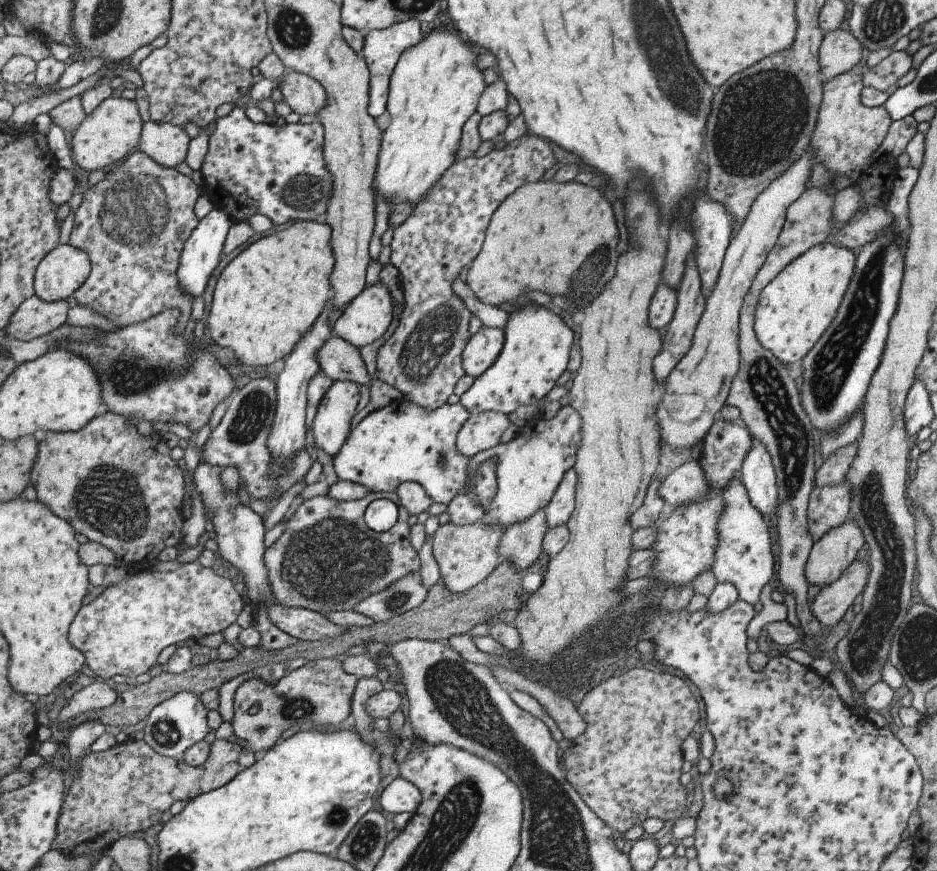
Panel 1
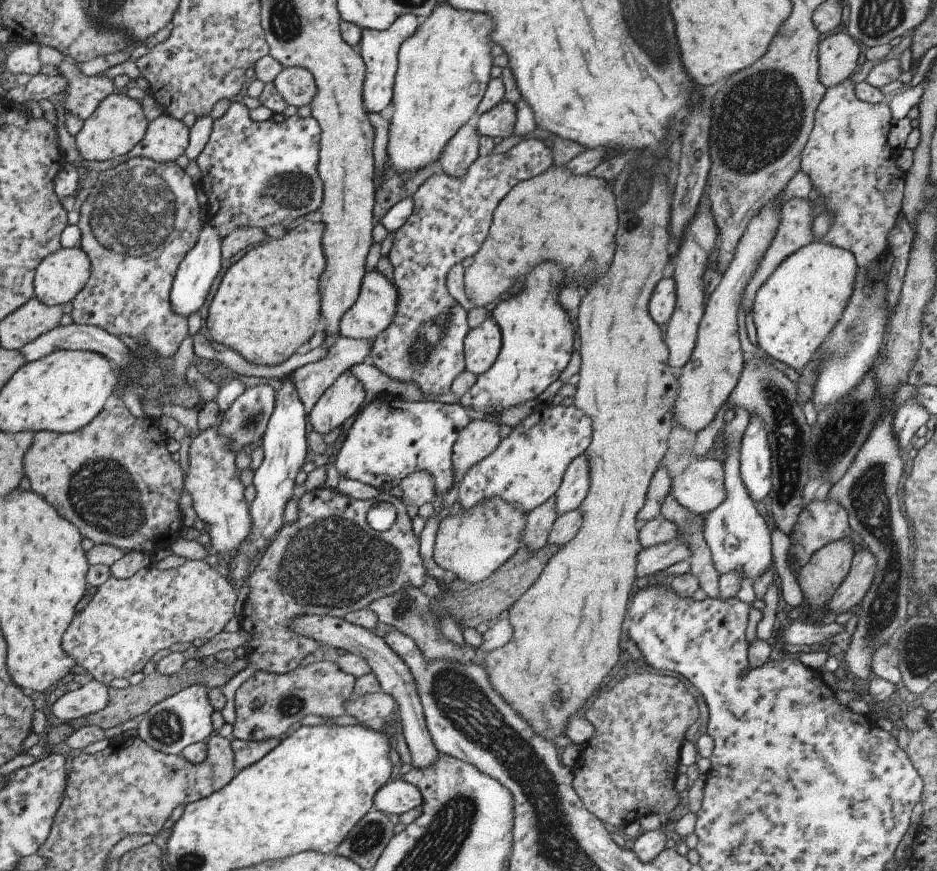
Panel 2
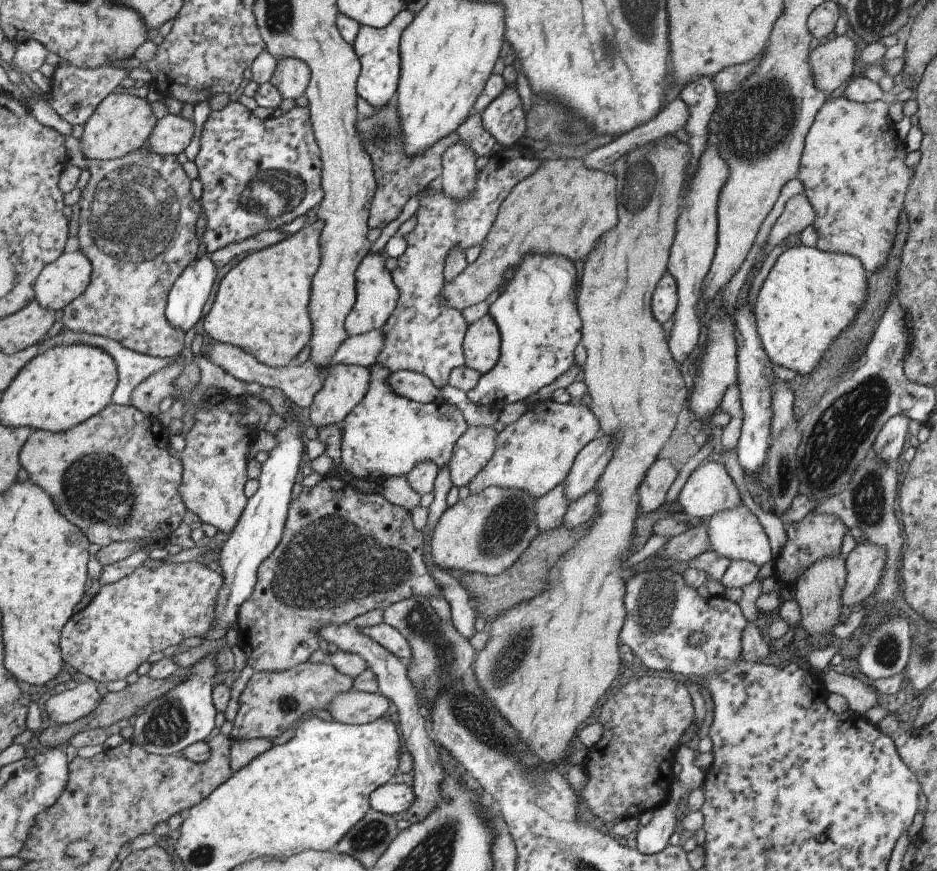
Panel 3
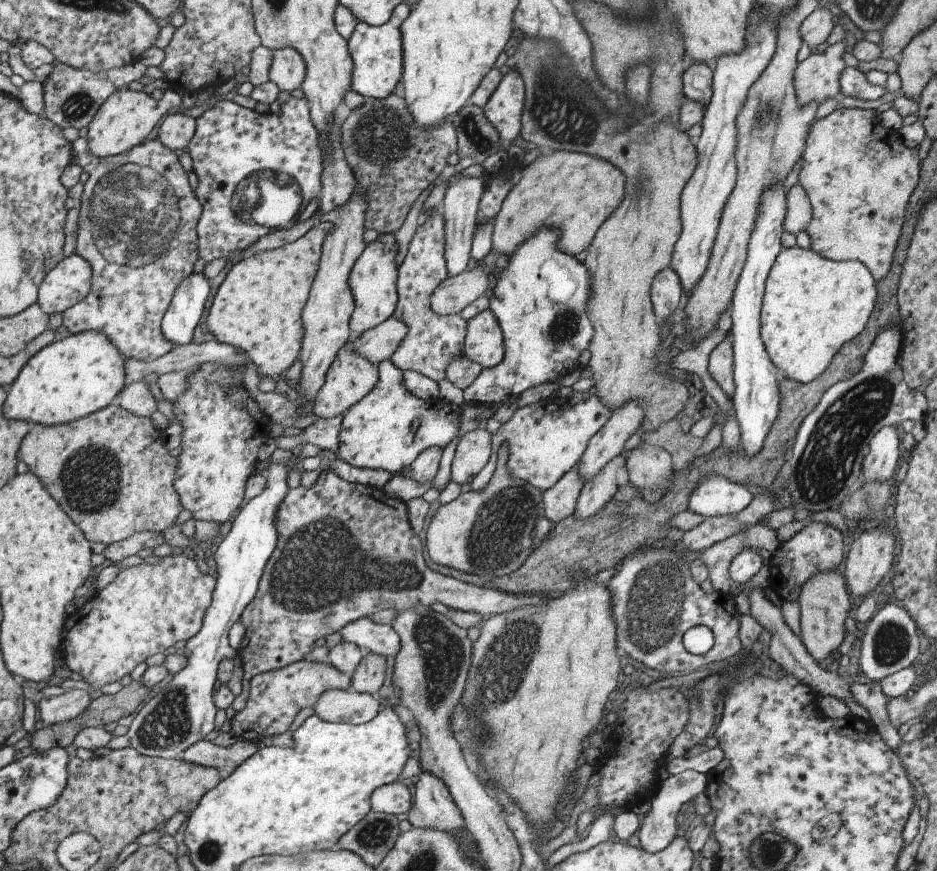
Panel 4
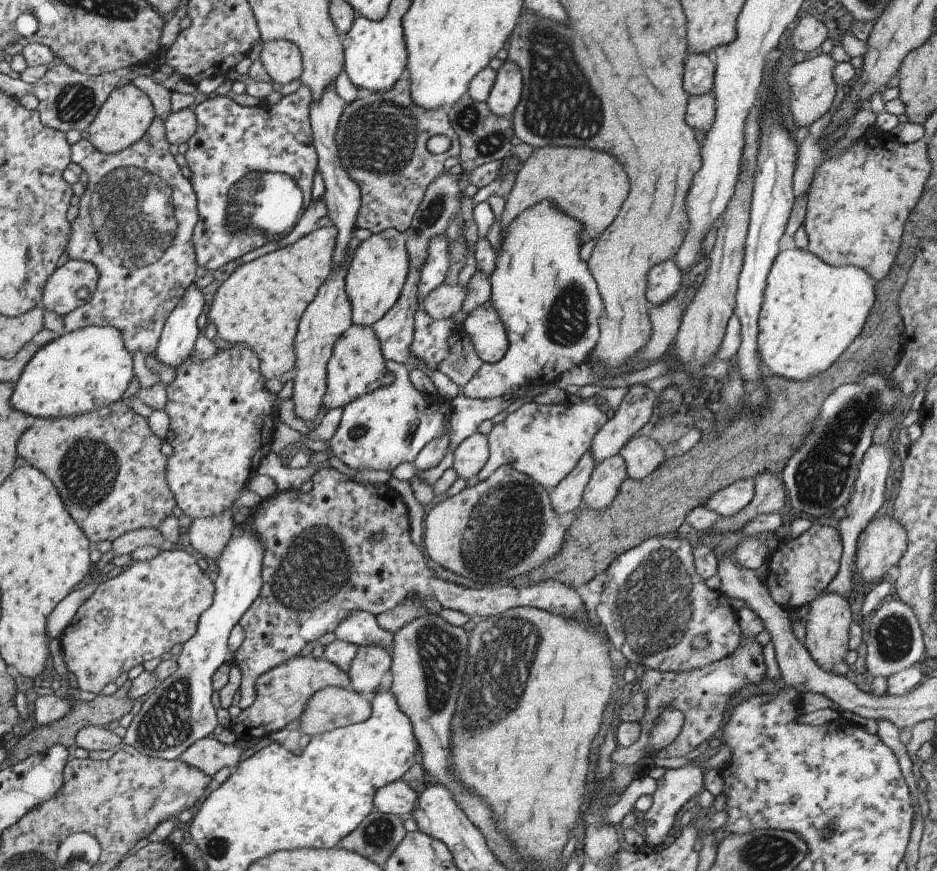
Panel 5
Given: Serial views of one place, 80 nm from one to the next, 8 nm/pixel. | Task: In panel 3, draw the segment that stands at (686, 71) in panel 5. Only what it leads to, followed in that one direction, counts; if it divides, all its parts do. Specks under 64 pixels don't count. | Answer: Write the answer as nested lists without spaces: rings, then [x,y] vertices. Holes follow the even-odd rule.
[[[703,75],[685,83],[681,88],[681,98],[689,109],[685,130],[689,132],[687,144],[691,148],[691,166],[689,166],[689,174],[691,174],[695,170],[695,160],[705,146],[709,134],[707,125],[716,106],[712,77]]]

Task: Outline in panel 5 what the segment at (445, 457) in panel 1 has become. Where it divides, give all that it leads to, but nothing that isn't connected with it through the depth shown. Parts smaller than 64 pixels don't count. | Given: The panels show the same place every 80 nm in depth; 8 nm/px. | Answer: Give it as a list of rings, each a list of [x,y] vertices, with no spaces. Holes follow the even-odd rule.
[[[386,361],[386,369],[394,376],[393,382],[380,386],[367,394],[348,402],[341,411],[339,424],[326,445],[329,446],[337,460],[357,471],[387,471],[402,462],[413,462],[417,453],[427,442],[437,438],[447,427],[449,429],[450,406],[439,402],[435,397],[423,396],[409,380],[409,368],[395,361]]]

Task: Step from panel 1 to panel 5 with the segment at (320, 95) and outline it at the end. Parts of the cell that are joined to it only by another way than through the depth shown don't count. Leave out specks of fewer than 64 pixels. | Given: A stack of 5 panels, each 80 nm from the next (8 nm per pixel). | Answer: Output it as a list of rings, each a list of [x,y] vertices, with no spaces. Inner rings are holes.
[[[288,40],[264,42],[258,57],[270,80],[280,85],[299,77],[302,71],[300,52]]]

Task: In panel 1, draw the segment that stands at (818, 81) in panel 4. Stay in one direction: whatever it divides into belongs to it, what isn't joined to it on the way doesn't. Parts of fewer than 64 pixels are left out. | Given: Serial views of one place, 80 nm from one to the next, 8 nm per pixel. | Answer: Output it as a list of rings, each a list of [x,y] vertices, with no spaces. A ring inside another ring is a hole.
[[[836,30],[823,34],[818,47],[819,73],[823,81],[848,72],[861,58],[862,47],[849,30]]]

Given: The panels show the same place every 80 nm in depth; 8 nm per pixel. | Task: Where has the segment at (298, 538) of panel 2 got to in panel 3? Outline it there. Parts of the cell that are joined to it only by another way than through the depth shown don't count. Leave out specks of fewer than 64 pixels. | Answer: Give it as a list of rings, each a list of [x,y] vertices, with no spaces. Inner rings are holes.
[[[329,475],[323,476],[322,479],[316,483],[313,487],[303,487],[297,494],[295,499],[291,499],[287,507],[286,518],[284,519],[284,527],[279,544],[271,551],[271,554],[258,566],[256,574],[256,583],[253,587],[253,592],[247,601],[240,604],[238,613],[236,616],[236,623],[238,629],[239,641],[237,646],[241,648],[245,655],[245,666],[239,672],[238,676],[233,682],[227,682],[229,687],[229,703],[223,712],[225,720],[233,721],[237,708],[239,708],[239,694],[241,690],[245,688],[247,680],[251,677],[251,674],[260,671],[283,671],[297,664],[307,661],[309,655],[314,652],[318,647],[318,632],[323,625],[345,625],[348,624],[351,619],[358,617],[375,609],[386,609],[389,605],[408,599],[409,597],[420,597],[421,599],[442,598],[442,592],[438,582],[430,575],[430,572],[425,568],[422,562],[423,548],[422,548],[422,534],[421,531],[416,531],[412,525],[410,514],[408,510],[405,510],[402,506],[394,505],[387,502],[383,495],[378,491],[377,487],[370,491],[361,491],[359,489],[353,489],[349,483],[346,483],[344,479],[339,476]]]

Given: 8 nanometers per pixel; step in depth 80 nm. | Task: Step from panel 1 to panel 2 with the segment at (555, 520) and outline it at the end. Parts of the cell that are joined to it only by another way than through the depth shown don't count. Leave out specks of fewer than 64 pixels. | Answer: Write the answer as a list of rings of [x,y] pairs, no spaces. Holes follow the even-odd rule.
[[[585,452],[571,460],[566,472],[562,475],[561,483],[555,492],[555,512],[557,516],[571,512],[579,507],[587,496],[589,478],[587,478],[587,456]]]

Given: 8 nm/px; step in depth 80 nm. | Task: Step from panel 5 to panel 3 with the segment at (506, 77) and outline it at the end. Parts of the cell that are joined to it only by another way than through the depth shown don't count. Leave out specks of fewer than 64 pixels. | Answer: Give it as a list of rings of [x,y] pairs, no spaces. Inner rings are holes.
[[[504,85],[503,90],[481,111],[480,122],[497,142],[497,149],[514,146],[524,134],[524,114],[521,98],[515,86]]]

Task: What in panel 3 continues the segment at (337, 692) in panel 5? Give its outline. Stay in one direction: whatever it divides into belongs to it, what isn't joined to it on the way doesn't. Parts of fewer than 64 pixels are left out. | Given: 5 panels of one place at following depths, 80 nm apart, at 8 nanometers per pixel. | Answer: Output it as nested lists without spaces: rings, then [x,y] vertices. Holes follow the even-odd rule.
[[[350,689],[345,694],[337,694],[327,704],[329,716],[342,724],[363,725],[383,716],[388,709],[387,698]]]

